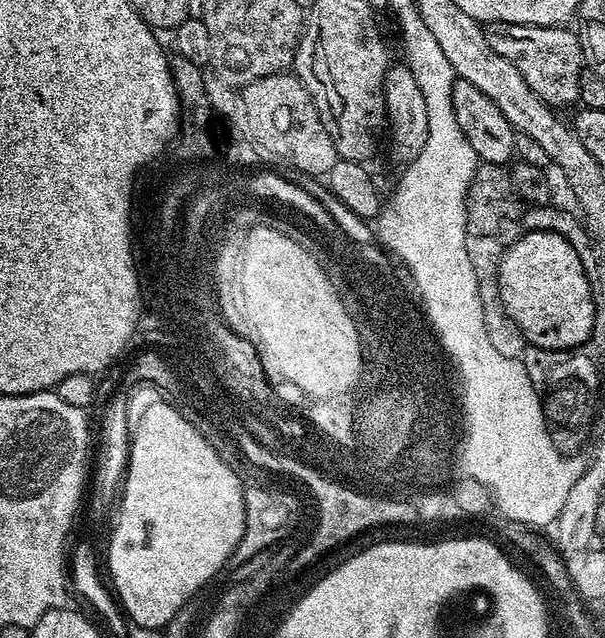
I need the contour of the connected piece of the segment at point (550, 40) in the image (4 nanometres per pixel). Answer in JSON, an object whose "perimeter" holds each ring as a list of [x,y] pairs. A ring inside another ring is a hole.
{"perimeter":[[[507,22],[485,23],[486,39],[504,60],[512,60],[528,80],[532,92],[555,108],[575,105],[580,96],[580,76],[584,69],[582,40],[566,26],[529,26],[528,24],[508,24]]]}

